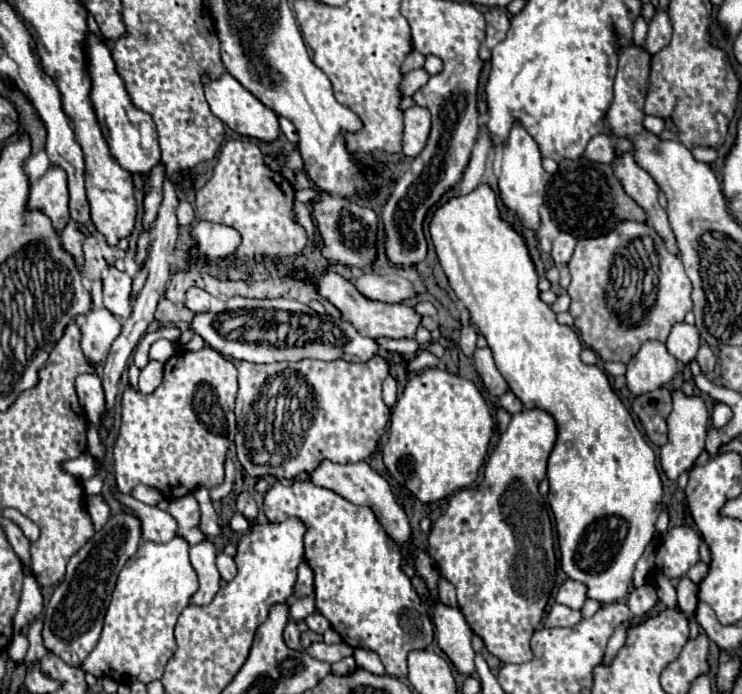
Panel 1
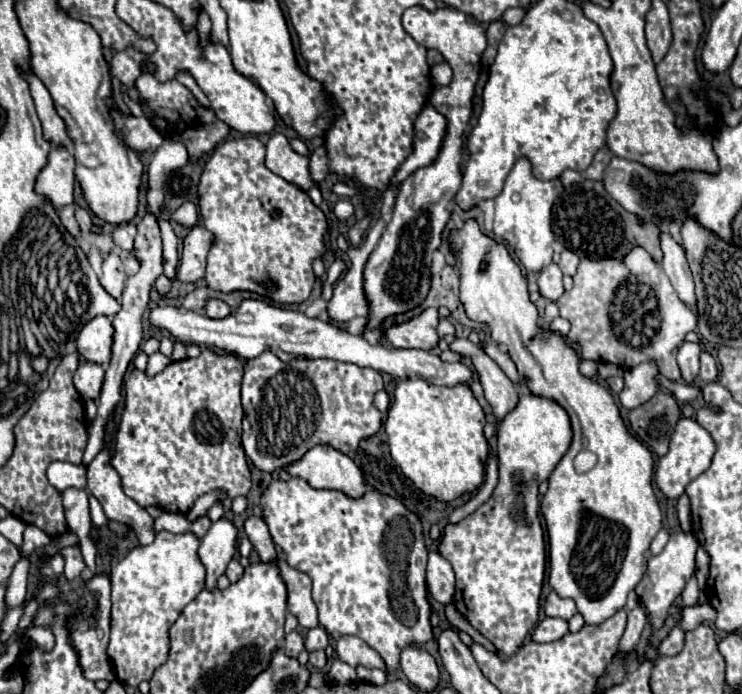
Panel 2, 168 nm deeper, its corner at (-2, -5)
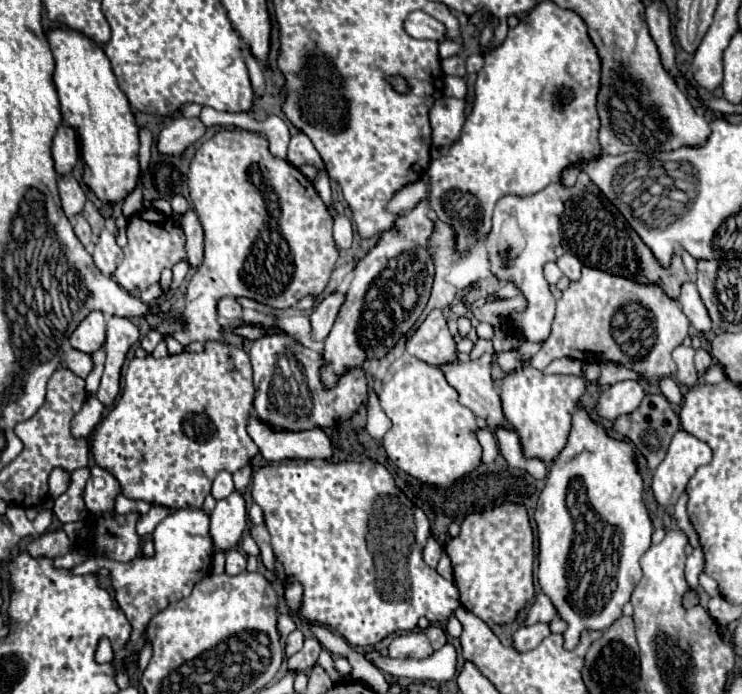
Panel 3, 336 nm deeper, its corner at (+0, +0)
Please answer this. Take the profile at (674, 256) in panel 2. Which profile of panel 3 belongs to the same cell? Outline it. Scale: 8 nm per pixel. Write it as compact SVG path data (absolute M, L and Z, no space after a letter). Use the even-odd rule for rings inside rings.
M685 281L685 283L681 285L681 295L679 295L677 301L679 301L683 313L687 315L689 323L691 323L697 331L707 333L707 331L711 329L711 319L709 319L709 315L707 315L707 311L705 311L705 305L703 305L701 297L699 297L699 291L697 291L697 287L695 287L695 281Z

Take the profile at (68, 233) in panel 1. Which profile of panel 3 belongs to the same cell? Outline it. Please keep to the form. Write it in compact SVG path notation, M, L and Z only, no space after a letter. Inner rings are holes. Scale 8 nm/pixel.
M67 175L67 177L59 177L57 185L59 185L61 205L63 205L65 215L67 215L67 217L73 217L73 215L81 213L85 201L87 201L87 197L85 197L81 185L79 185L71 175Z

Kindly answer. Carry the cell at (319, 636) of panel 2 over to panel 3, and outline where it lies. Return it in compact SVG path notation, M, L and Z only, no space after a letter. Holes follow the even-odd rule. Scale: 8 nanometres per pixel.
M307 637L303 649L297 655L293 655L293 659L289 659L289 669L297 669L301 673L311 669L315 665L319 653L321 653L321 643L315 637Z

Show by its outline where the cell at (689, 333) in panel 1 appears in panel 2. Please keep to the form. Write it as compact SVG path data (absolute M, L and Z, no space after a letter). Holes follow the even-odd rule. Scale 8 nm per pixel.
M683 342L677 350L677 364L687 384L691 384L699 374L699 354L701 354L701 346L693 342Z

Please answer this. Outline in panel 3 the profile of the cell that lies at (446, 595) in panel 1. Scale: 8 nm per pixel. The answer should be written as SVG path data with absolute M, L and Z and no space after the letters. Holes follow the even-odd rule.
M429 537L427 539L427 545L425 545L425 549L423 549L423 559L425 559L425 563L429 565L429 567L437 567L437 563L439 563L439 559L441 559L441 547L439 547L439 543L433 539L433 537Z

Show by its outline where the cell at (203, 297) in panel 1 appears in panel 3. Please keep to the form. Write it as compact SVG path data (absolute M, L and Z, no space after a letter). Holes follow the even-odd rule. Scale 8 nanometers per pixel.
M223 297L217 303L217 313L219 313L219 317L223 317L227 321L239 321L241 319L241 305L231 297Z

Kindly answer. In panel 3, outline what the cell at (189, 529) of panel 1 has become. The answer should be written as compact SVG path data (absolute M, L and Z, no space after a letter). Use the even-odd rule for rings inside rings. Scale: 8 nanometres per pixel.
M221 471L221 473L215 477L215 481L213 481L211 495L215 497L215 501L219 501L219 499L227 499L231 493L233 493L231 475L229 475L227 471Z

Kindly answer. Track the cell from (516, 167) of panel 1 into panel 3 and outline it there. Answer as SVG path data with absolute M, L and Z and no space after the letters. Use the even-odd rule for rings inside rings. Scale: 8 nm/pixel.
M551 183L539 193L517 197L503 195L493 213L493 227L487 237L487 251L491 261L491 271L499 279L509 279L517 287L521 287L523 295L529 301L525 313L511 315L513 325L525 335L529 341L545 341L551 333L551 321L555 315L555 297L549 291L549 283L543 277L543 265L547 261L555 261L555 247L561 243L561 213L563 203L567 199L565 187L561 183Z

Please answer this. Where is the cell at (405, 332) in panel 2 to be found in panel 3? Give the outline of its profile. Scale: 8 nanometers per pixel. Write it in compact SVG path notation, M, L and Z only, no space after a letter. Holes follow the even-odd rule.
M433 309L427 319L417 327L417 331L405 343L407 353L429 363L429 365L445 365L457 359L455 341L447 329L445 315L441 309Z

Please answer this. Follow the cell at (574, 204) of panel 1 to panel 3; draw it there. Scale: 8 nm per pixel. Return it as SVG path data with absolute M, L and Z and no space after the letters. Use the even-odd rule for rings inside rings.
M589 183L579 197L569 199L565 203L561 229L563 229L563 241L561 241L563 249L575 255L587 267L609 271L613 275L625 275L629 279L637 279L639 283L661 283L661 287L673 299L677 299L677 291L681 283L689 279L683 269L681 255L675 253L671 257L669 267L663 267L655 259L651 249L643 243L643 239L631 229L623 213L617 207L613 207L609 199L601 193L601 189L593 183Z

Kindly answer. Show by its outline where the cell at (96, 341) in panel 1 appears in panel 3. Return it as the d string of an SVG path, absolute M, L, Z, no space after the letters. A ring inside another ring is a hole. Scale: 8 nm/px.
M101 311L89 313L71 335L71 347L83 353L95 353L105 343L105 317Z

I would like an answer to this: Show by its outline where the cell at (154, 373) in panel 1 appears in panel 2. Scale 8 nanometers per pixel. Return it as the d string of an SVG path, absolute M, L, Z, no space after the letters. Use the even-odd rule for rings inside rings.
M155 352L155 354L149 356L149 364L147 364L147 370L145 370L145 372L147 372L149 376L155 376L155 374L159 374L169 362L171 362L171 358L163 356L161 352Z

